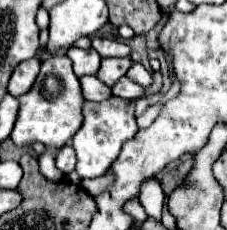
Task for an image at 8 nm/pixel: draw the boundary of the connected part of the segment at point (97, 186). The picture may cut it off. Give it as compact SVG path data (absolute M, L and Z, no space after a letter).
M110 169L106 171L105 174L100 176L100 178L94 179L84 179L81 186L90 194L92 197L97 196L100 192L103 192L112 184L114 181L113 173Z

